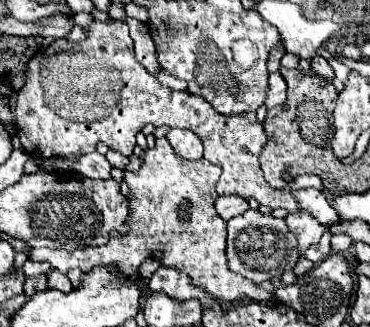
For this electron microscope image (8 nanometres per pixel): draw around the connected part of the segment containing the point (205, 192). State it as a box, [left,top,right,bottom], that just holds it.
[29,138,281,304]

